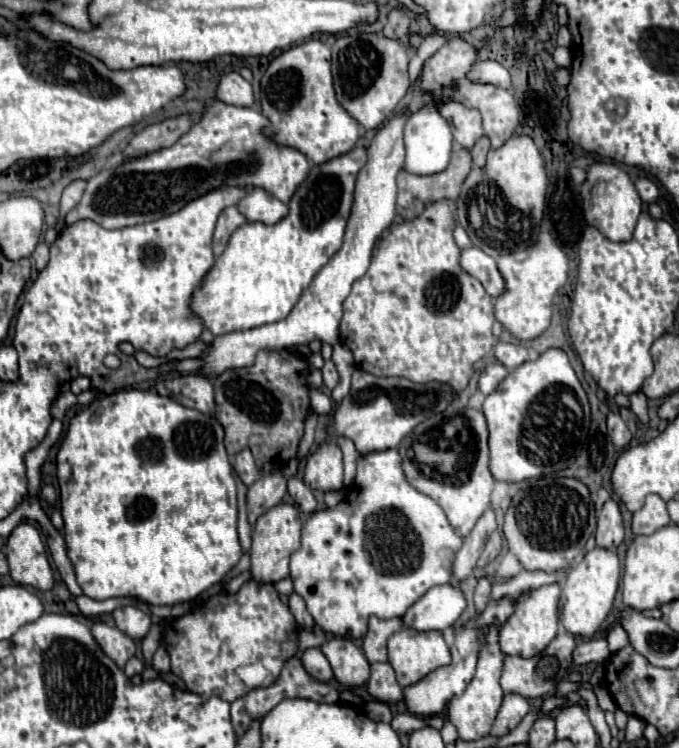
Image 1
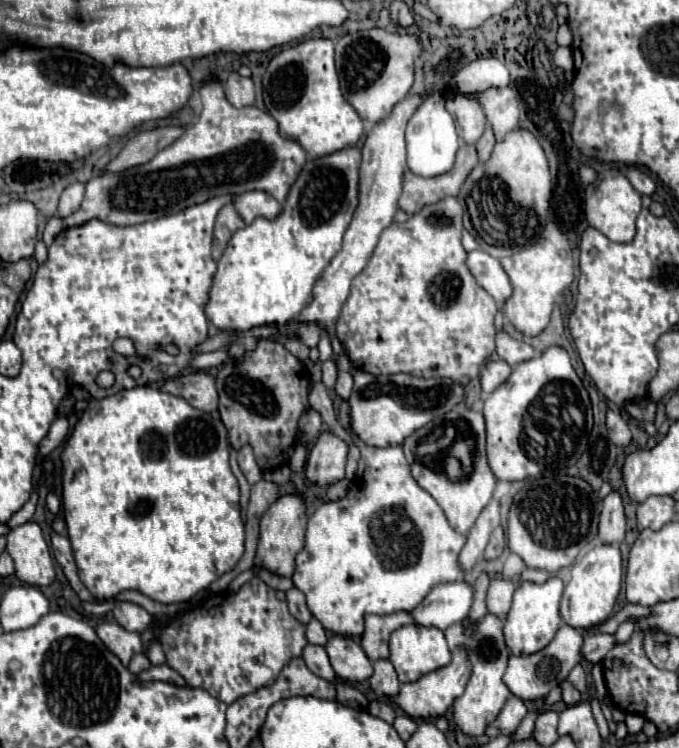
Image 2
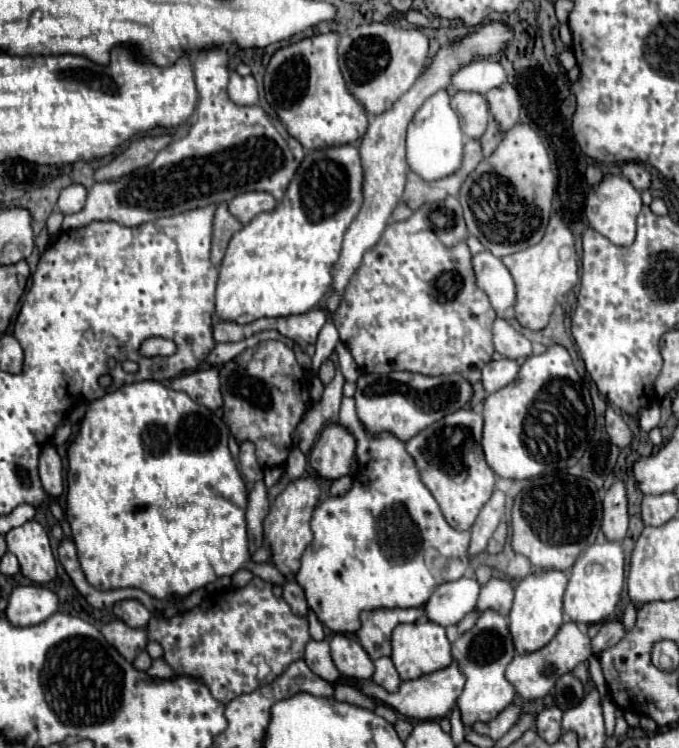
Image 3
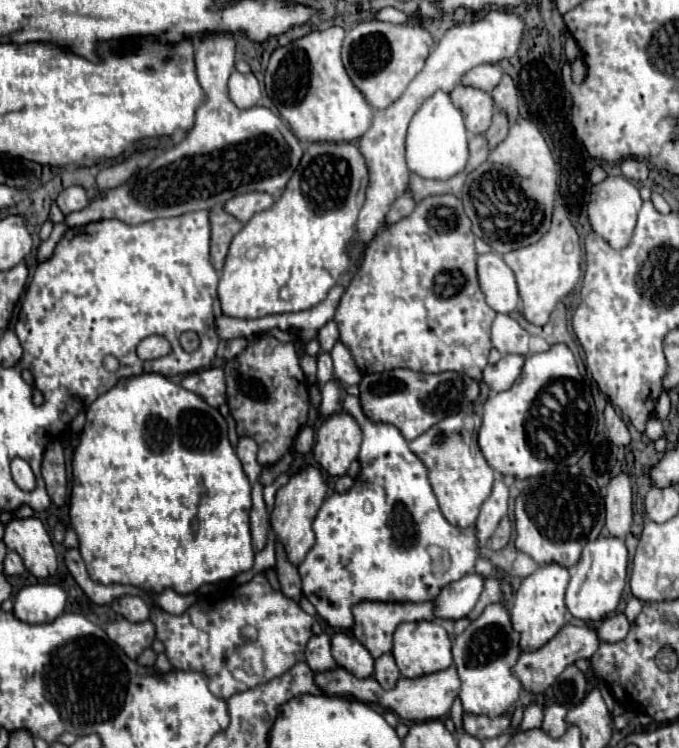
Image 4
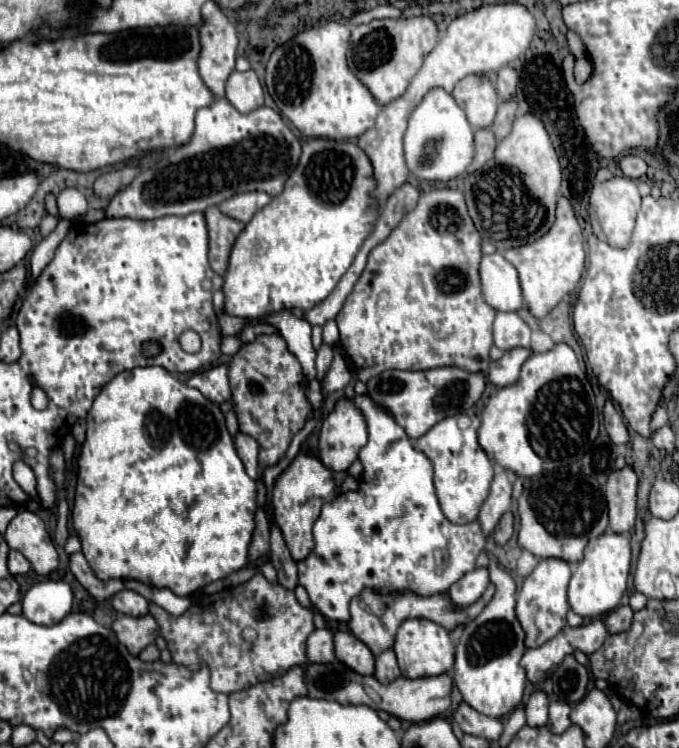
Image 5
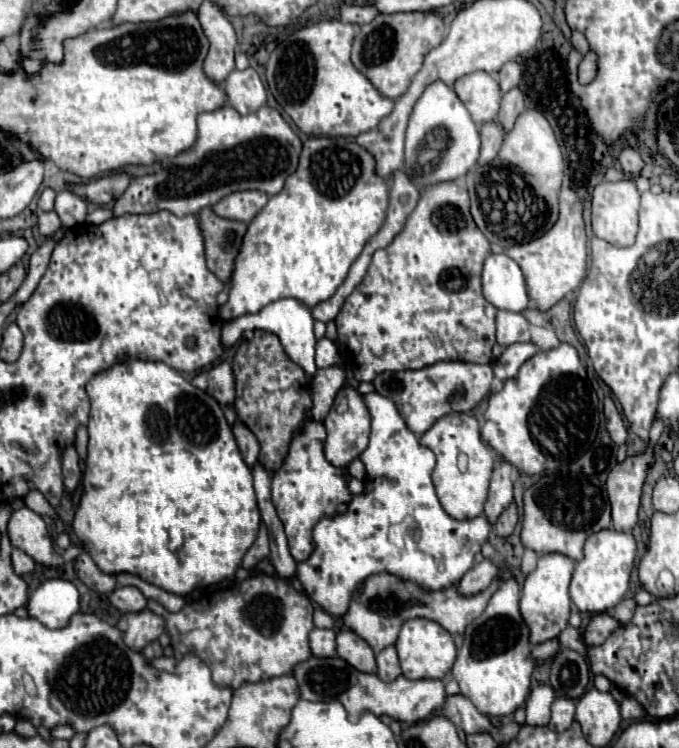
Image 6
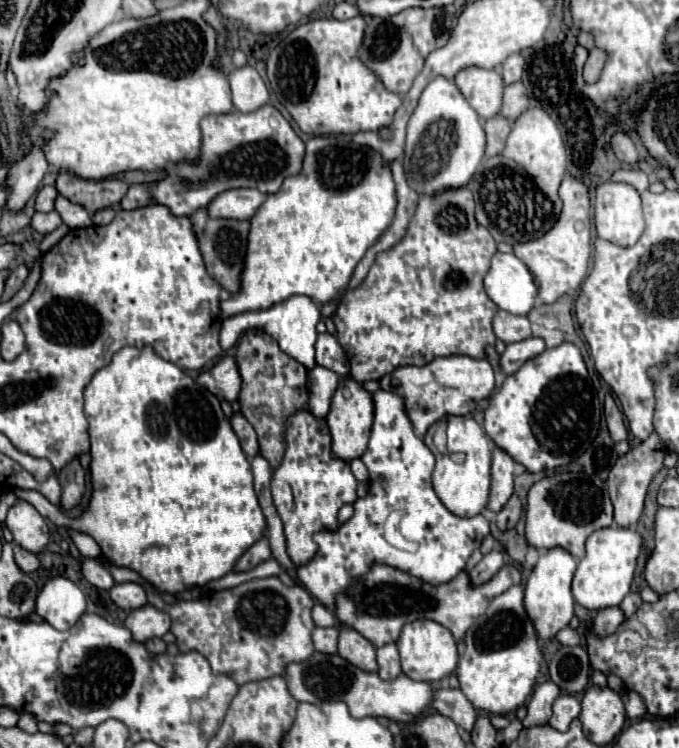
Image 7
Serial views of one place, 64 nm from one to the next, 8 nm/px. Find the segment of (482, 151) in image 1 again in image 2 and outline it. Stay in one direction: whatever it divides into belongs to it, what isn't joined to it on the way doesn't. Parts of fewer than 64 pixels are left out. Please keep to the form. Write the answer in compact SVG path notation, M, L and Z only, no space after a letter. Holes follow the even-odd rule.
M486 130L486 132L482 134L482 138L476 142L476 152L478 152L480 162L486 162L486 160L488 160L488 156L490 156L490 152L492 152L494 144L496 144L496 140L494 140L492 132L490 132L490 130Z

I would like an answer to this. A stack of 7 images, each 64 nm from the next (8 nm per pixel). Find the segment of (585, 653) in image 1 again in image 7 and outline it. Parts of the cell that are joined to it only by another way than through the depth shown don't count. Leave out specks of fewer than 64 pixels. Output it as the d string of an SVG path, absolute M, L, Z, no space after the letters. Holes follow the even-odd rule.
M638 592L628 594L628 596L620 602L620 610L622 610L624 618L630 618L630 616L640 608L640 604L642 604L642 600L640 600L640 594L638 594Z

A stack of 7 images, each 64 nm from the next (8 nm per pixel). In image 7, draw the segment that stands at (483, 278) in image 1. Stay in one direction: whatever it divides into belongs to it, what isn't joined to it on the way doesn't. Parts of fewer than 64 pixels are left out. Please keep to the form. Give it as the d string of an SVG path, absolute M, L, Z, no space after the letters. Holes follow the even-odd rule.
M496 252L484 276L488 298L510 314L528 314L536 302L536 284L528 268L514 254Z

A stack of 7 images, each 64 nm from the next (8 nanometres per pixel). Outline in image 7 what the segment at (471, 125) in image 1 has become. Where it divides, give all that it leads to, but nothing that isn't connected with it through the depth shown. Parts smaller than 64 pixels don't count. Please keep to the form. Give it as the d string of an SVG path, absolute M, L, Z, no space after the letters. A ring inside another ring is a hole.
M466 68L456 74L454 82L482 120L488 120L500 112L504 82L498 70Z

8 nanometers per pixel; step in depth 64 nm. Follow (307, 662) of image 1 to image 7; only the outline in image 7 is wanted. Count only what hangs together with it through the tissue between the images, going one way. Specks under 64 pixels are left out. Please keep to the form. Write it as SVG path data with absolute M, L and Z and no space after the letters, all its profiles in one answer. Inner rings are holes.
M314 628L312 632L314 650L322 654L336 654L336 642L338 642L338 630L336 628Z

